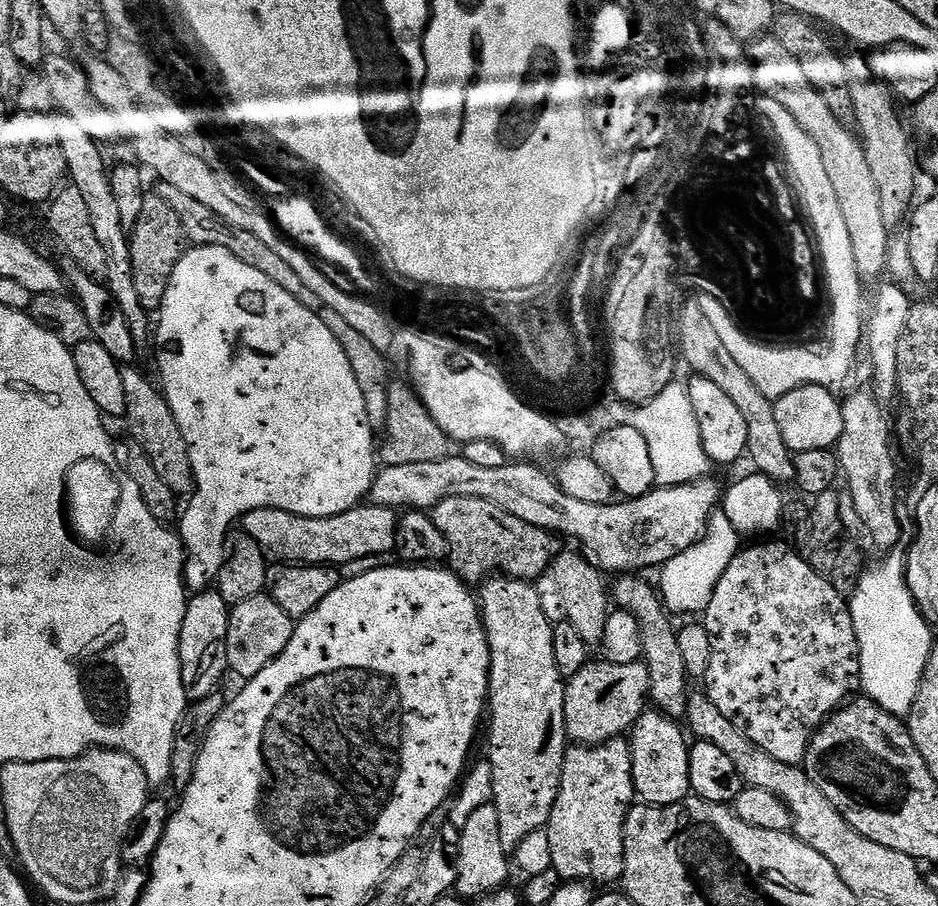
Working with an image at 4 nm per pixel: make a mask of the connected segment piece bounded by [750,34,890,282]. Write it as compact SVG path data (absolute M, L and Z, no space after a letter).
M768 34L751 41L750 59L754 68L755 91L760 96L768 96L774 102L786 106L786 110L794 114L794 122L798 122L798 126L802 126L802 130L814 138L814 146L818 146L818 154L822 154L824 169L834 186L842 219L846 221L846 230L850 233L850 246L854 246L854 264L858 266L861 280L869 282L878 279L880 275L883 277L888 270L890 229L882 219L882 198L874 183L874 174L866 162L866 150L859 135L845 121L834 118L830 106L826 106L826 98L822 98L822 94L810 86L798 59L774 35Z

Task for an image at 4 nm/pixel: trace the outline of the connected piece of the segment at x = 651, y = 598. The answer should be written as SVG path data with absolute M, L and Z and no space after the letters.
M624 574L620 580L610 588L610 596L617 609L634 614L638 618L638 626L644 643L642 662L650 674L650 690L648 695L651 703L660 712L671 718L684 718L688 715L688 697L690 677L686 670L686 662L682 662L682 650L678 647L678 632L672 629L673 617L665 607L661 594L655 587L652 588L646 581L640 580L639 575Z

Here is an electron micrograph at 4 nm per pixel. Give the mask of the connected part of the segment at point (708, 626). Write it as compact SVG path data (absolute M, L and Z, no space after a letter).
M756 542L753 548L741 547L739 552L730 562L725 572L721 574L716 588L713 590L713 596L710 598L709 606L702 613L702 623L706 631L710 634L710 670L702 678L702 684L705 684L706 694L734 726L750 742L754 742L770 758L778 758L778 762L786 762L797 766L803 765L804 756L808 753L808 747L812 741L812 735L823 726L825 720L841 707L853 695L852 691L859 689L860 685L860 664L859 664L859 644L855 637L854 622L851 620L851 610L849 601L830 586L827 575L822 571L815 572L798 553L792 548L787 548L784 544L764 544L768 542Z

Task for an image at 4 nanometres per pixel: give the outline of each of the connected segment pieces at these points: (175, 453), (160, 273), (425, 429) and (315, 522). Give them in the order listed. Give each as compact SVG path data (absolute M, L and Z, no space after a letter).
M133 365L121 367L122 386L125 387L122 408L128 414L131 439L146 450L146 456L153 463L154 470L161 475L162 482L177 496L189 495L194 489L193 468L190 466L189 451L177 420L169 408L163 393L150 384L143 374Z
M159 194L146 195L141 218L130 232L130 243L134 285L142 306L147 310L158 310L162 306L162 298L166 298L174 266L178 266L186 251L186 237L179 214Z
M389 383L386 422L382 429L382 439L378 444L378 460L384 466L414 466L418 462L438 462L453 455L454 442L430 418L426 406L417 396L411 383Z
M365 502L330 518L306 518L281 508L259 508L242 517L243 535L254 538L269 561L282 564L341 566L371 556L395 553L398 512L381 504Z

